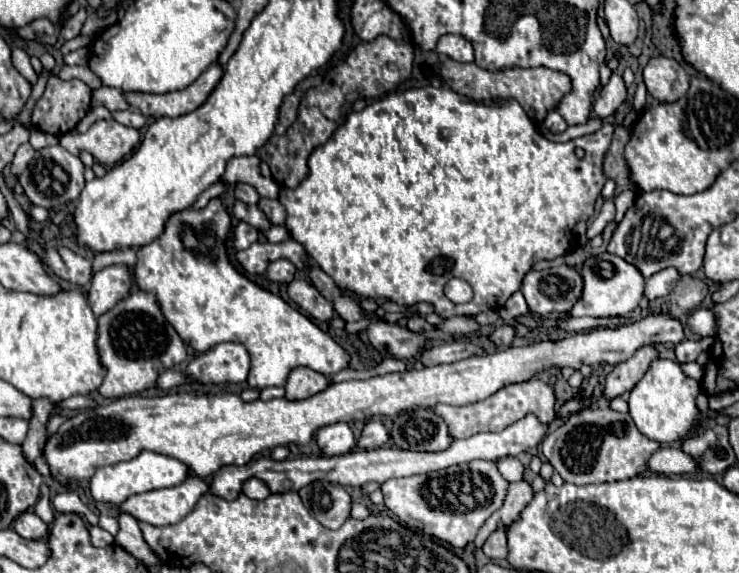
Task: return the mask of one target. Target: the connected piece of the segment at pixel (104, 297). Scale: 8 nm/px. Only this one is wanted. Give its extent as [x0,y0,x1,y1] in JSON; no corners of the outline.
[88,265,130,317]

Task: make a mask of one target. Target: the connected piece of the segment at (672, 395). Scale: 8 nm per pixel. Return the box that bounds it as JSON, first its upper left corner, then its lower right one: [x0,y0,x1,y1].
[630,359,700,443]

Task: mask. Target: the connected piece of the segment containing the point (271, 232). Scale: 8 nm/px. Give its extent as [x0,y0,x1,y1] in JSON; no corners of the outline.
[263,226,290,243]

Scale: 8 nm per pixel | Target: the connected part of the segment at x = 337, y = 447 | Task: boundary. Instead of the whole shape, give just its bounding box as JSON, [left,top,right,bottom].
[314,423,356,455]

